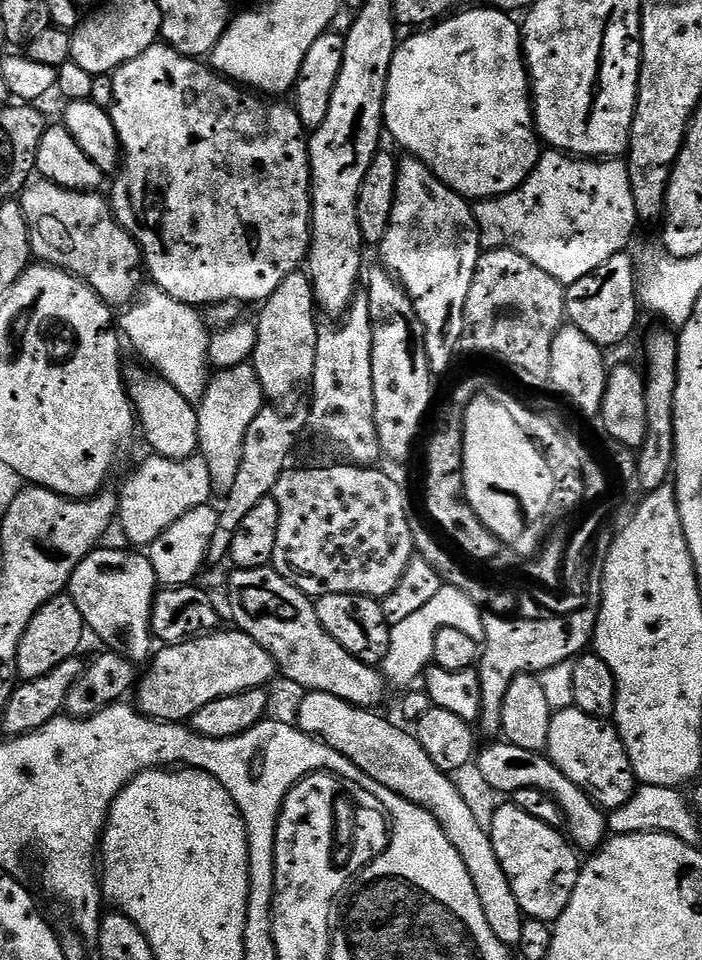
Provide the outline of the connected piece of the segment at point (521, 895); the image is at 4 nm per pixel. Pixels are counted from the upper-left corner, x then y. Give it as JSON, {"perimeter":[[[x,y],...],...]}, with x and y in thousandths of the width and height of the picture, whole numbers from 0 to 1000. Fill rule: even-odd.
{"perimeter":[[[719,835],[702,848],[698,870],[704,877],[704,890],[709,890],[709,898],[724,916],[728,936],[732,942],[732,936],[735,936],[736,944],[742,946],[739,949],[748,955],[761,958],[791,960],[806,948],[806,944],[812,940],[812,931],[818,931],[818,923],[826,914],[829,896],[822,884],[811,878],[802,866],[785,863],[778,856],[766,856],[766,852],[755,852],[755,848],[749,848],[749,844],[744,844],[736,838],[728,835]]]}

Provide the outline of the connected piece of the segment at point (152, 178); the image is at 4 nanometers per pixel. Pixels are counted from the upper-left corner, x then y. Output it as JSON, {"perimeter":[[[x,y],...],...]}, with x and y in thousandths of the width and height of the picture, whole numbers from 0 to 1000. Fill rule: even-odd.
{"perimeter":[[[232,44],[217,46],[214,52],[197,56],[197,60],[179,65],[172,71],[167,71],[164,75],[158,76],[158,81],[161,83],[161,106],[157,116],[160,118],[160,126],[162,127],[162,135],[171,145],[174,174],[164,180],[162,186],[165,186],[165,189],[160,192],[157,211],[160,222],[165,225],[165,230],[188,245],[191,252],[199,257],[202,275],[214,292],[217,288],[215,295],[222,298],[245,298],[239,296],[279,296],[281,310],[285,313],[296,313],[295,315],[349,315],[348,313],[375,315],[382,313],[385,306],[390,306],[390,302],[396,302],[396,298],[402,298],[402,290],[407,290],[415,283],[423,282],[423,280],[434,274],[439,258],[444,254],[444,177],[439,173],[439,146],[436,145],[436,134],[425,123],[420,111],[410,109],[409,113],[405,108],[386,108],[386,106],[382,105],[386,103],[372,102],[369,99],[349,94],[343,89],[315,79],[312,75],[303,73],[295,66],[281,65],[272,58],[259,58],[249,54],[241,46]]]}

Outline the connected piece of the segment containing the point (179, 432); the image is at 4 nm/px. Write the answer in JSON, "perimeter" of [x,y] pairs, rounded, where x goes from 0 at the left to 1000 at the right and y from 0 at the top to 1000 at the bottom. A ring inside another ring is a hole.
{"perimeter":[[[199,383],[181,384],[177,398],[194,430],[198,449],[207,450],[205,458],[217,466],[212,468],[221,474],[244,479],[268,479],[281,474],[283,435],[275,418],[259,415],[259,410],[254,410],[254,406],[248,406],[248,402],[242,402],[242,398],[232,396],[228,391]]]}

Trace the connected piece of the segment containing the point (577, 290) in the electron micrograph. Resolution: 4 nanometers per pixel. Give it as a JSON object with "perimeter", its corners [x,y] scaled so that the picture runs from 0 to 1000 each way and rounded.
{"perimeter":[[[893,261],[875,265],[869,273],[858,273],[852,281],[823,290],[823,294],[808,297],[803,305],[803,327],[808,336],[829,344],[856,364],[866,365],[870,358],[883,358],[906,342],[909,322],[909,279],[895,268]]]}

